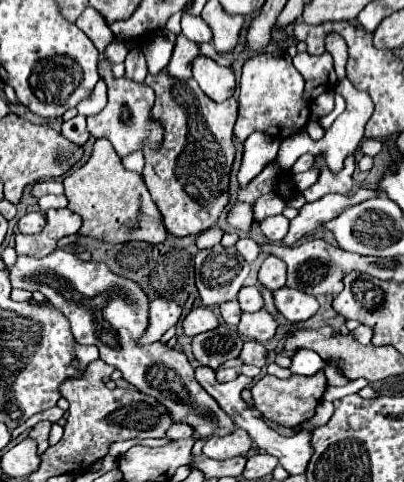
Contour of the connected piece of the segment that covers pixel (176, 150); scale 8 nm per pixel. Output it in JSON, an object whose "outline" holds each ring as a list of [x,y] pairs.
{"outline":[[[168,70],[156,76],[148,74],[146,84],[156,92],[150,116],[164,128],[164,140],[156,150],[144,148],[144,182],[168,232],[176,236],[200,234],[212,228],[230,204],[230,170],[236,158],[232,130],[238,118],[238,102],[232,98],[218,104],[200,90],[194,78],[180,80],[170,76]]]}

